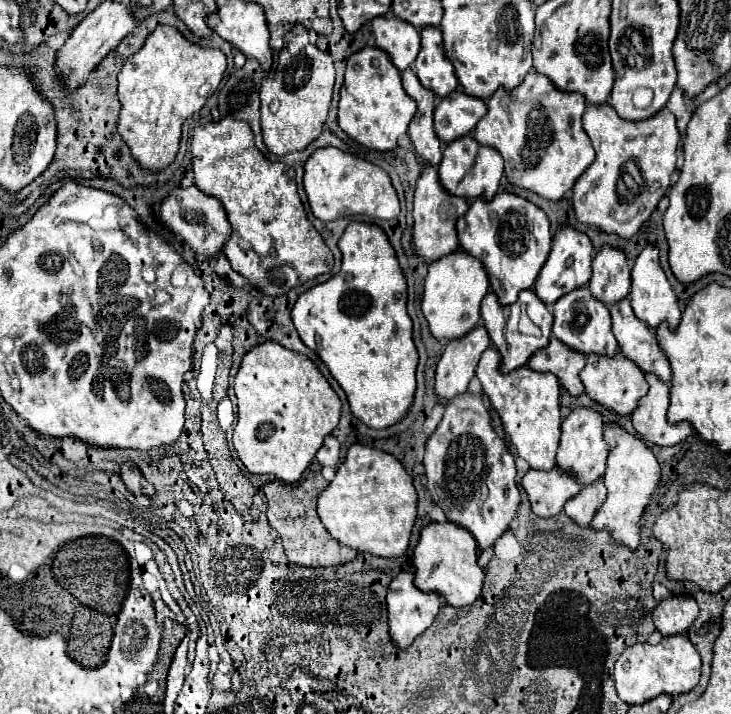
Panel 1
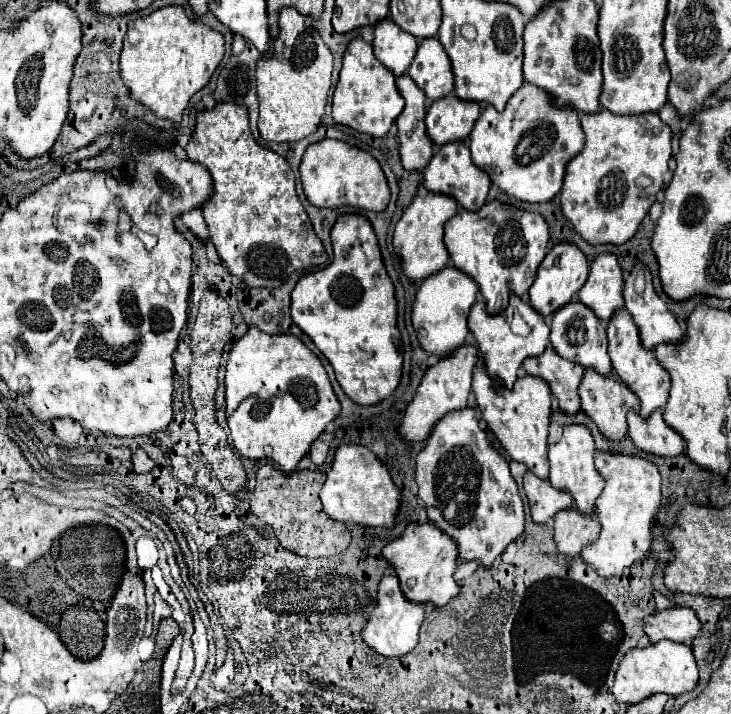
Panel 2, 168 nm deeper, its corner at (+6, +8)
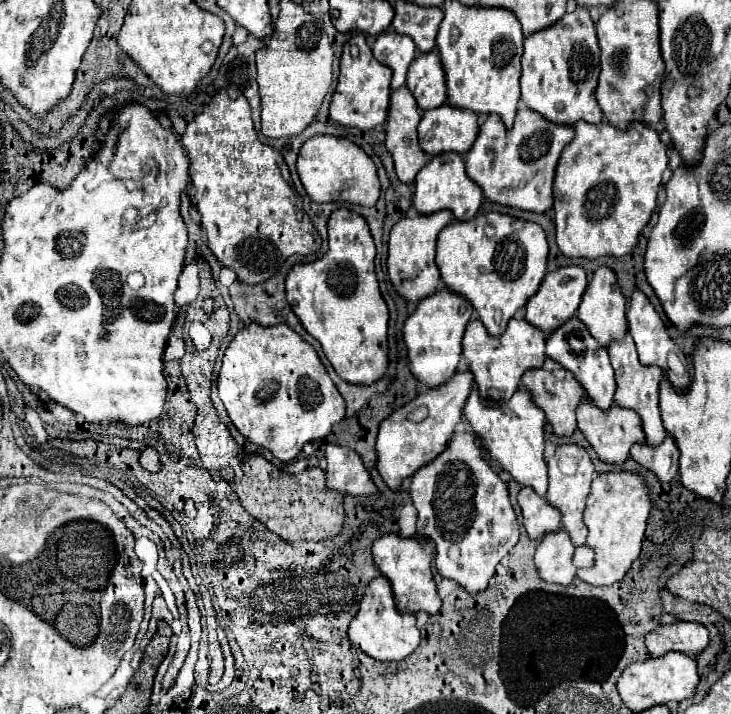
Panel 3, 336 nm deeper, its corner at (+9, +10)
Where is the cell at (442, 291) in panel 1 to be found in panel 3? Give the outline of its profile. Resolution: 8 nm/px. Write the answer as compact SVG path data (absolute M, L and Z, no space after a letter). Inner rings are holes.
M436 290L430 298L422 298L416 310L408 316L404 324L404 342L408 346L408 358L412 372L426 386L440 386L456 372L462 354L464 328L472 318L472 304L452 290Z

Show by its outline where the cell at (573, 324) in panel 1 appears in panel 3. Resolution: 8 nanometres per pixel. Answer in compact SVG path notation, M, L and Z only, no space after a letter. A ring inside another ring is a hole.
M572 316L560 328L556 328L546 338L546 356L556 360L558 364L562 364L566 370L570 370L576 376L576 380L584 386L586 396L596 402L596 406L600 406L602 410L612 406L616 382L614 382L614 370L610 364L610 356L608 356L608 350L604 346L600 346L596 342L596 338L592 338L592 334L584 326L584 322L580 322L576 316Z

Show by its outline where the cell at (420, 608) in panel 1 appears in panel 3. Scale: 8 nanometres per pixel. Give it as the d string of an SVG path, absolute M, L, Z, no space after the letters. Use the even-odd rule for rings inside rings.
M378 576L368 584L368 590L360 602L358 614L354 616L348 638L352 646L362 650L374 660L404 660L420 644L420 630L416 628L416 614L404 614L394 604L394 594L386 576Z

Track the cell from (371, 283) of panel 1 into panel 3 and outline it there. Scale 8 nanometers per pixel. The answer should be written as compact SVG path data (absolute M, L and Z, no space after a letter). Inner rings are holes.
M338 208L332 212L328 220L328 238L330 248L324 258L308 262L308 264L296 264L288 276L286 276L286 298L292 308L292 312L298 316L304 330L316 338L322 344L322 350L326 358L330 360L336 374L350 382L360 386L370 386L378 382L386 370L388 370L388 306L382 298L376 270L374 270L374 258L376 248L372 234L368 230L366 220L350 212L346 208Z

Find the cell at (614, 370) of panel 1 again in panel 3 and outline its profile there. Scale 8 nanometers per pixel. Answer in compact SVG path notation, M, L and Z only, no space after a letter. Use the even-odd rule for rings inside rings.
M584 398L584 402L576 410L576 416L578 416L578 428L584 432L586 440L592 444L598 458L604 462L624 462L628 458L630 446L634 442L644 442L642 422L640 416L634 414L634 410L620 408L618 404L614 404L608 410L600 410L594 402Z

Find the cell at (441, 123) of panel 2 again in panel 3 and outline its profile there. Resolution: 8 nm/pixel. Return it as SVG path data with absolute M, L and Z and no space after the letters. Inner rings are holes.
M442 104L438 108L426 110L420 124L418 124L418 140L420 148L426 154L440 154L440 152L466 152L478 134L478 116L468 110L456 110L456 106Z

